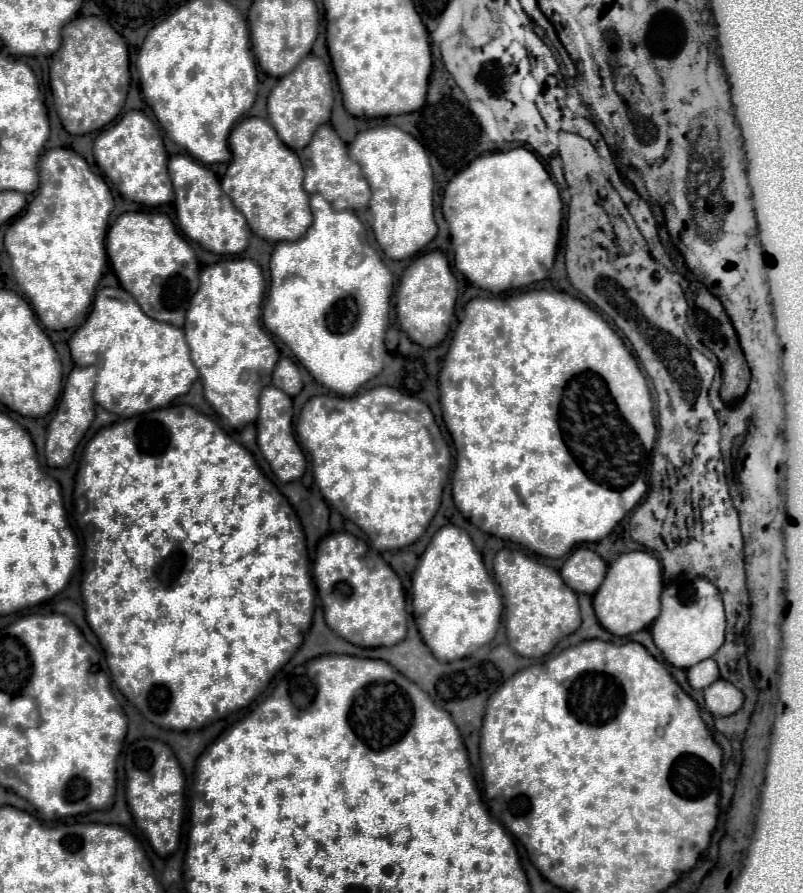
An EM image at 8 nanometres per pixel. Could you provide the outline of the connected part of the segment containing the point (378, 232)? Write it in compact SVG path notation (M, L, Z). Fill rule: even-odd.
M376 126L360 132L348 146L350 158L360 164L370 188L369 211L373 219L368 224L374 232L382 253L392 260L404 260L418 254L438 232L432 206L432 168L426 150L410 134L396 126Z

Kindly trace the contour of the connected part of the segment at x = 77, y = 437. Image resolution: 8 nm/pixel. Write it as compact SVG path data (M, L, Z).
M74 368L64 386L63 394L58 404L58 410L48 426L48 436L46 436L46 462L48 466L66 466L72 460L72 454L82 440L86 430L90 428L94 420L94 378L96 378L96 368Z

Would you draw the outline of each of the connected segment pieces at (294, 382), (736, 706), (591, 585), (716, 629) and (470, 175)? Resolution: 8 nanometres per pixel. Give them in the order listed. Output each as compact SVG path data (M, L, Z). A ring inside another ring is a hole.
M280 358L272 374L272 384L276 388L282 388L282 392L286 392L288 396L296 396L302 390L298 366L290 358Z
M716 680L714 684L710 684L710 688L704 690L704 700L708 712L718 718L718 716L730 716L736 710L740 710L744 694L728 680Z
M588 548L574 550L560 568L560 576L574 592L584 592L590 596L598 590L598 584L602 584L604 574L606 562Z
M682 574L674 578L662 592L662 612L654 620L650 632L662 656L676 668L690 668L712 658L724 644L726 616L718 588L702 576Z
M528 148L480 155L448 182L442 212L454 244L456 270L474 286L504 292L548 276L560 236L562 202L546 168Z

